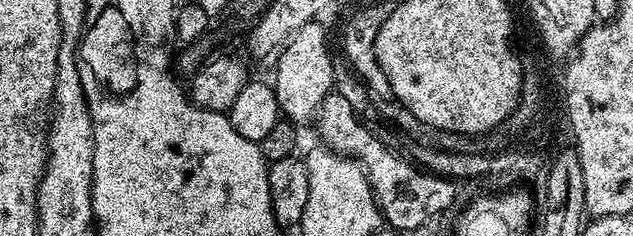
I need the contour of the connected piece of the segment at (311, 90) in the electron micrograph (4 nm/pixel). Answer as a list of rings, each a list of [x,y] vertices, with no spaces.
[[[316,21],[306,23],[294,32],[274,66],[274,86],[280,114],[296,125],[301,125],[308,118],[309,122],[317,114],[317,108],[325,97],[333,90],[332,55],[328,52],[328,39],[318,24]]]

